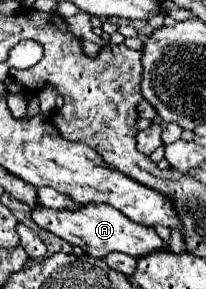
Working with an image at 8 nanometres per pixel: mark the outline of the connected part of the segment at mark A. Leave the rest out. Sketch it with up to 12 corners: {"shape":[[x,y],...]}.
{"shape":[[110,205],[40,207],[38,227],[88,255],[170,249]]}

